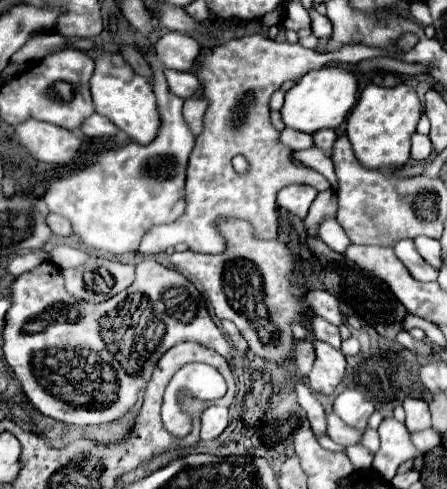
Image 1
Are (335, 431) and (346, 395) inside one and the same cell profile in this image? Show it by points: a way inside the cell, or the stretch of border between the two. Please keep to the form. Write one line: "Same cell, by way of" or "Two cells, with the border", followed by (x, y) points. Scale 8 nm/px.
Two cells, with the border (331, 410), (335, 411), (337, 416), (347, 426), (356, 428), (358, 431), (364, 431)

